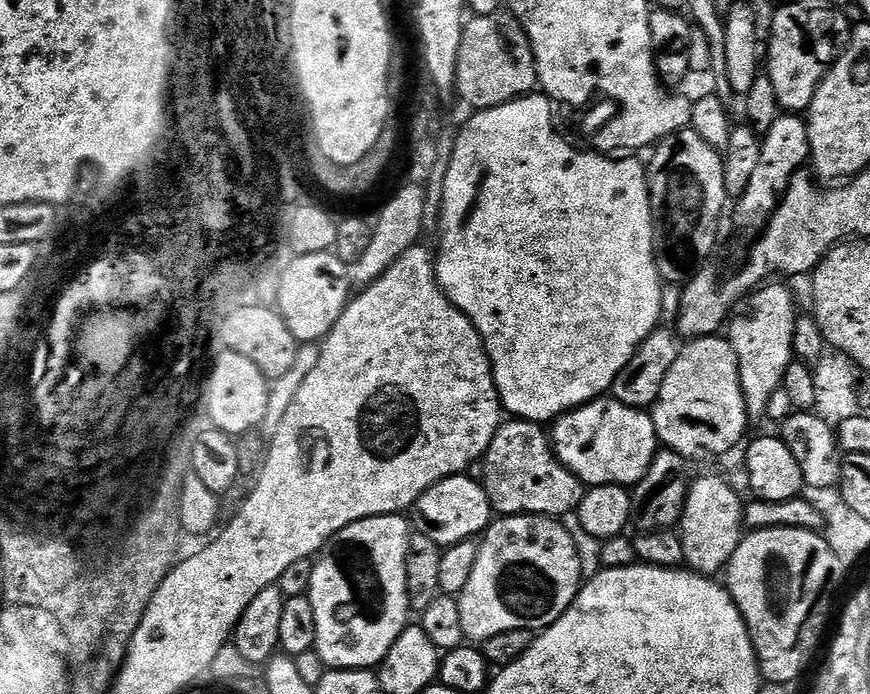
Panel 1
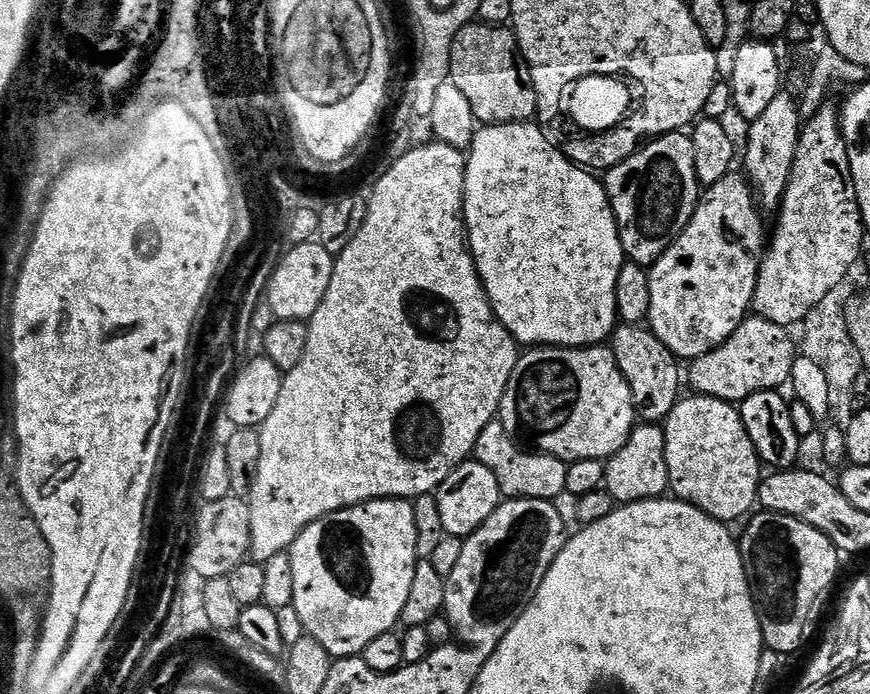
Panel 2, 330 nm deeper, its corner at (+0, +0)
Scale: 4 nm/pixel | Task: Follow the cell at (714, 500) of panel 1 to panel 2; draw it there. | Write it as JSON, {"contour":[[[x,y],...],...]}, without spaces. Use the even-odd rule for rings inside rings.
{"contour":[[[688,394],[676,403],[676,409],[663,421],[662,427],[666,438],[666,462],[670,470],[670,492],[675,499],[685,500],[687,504],[698,506],[698,510],[710,514],[715,520],[725,522],[740,519],[743,521],[757,507],[760,499],[762,461],[754,442],[750,442],[750,434],[735,403]]]}

